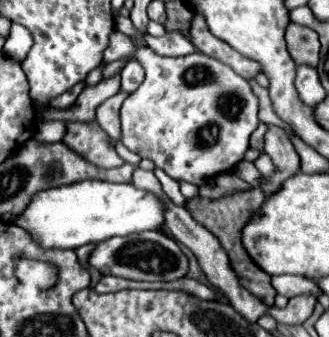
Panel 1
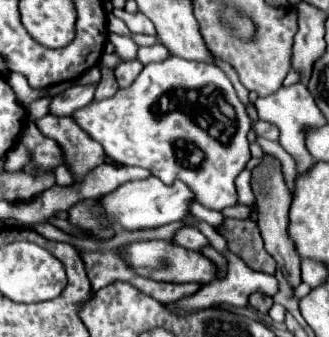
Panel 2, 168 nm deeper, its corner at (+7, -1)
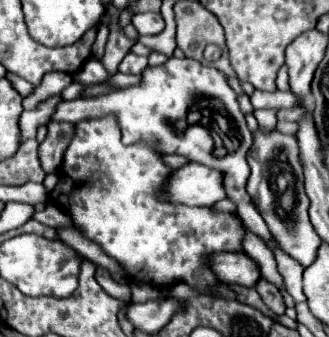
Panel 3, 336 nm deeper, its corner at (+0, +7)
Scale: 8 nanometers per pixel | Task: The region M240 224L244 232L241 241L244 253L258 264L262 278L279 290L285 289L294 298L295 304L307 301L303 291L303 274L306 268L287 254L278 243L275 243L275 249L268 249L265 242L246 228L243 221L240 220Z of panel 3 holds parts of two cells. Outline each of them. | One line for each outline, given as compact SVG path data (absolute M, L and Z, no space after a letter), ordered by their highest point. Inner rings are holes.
M240 220L240 224L244 232L241 241L244 253L250 256L250 258L258 264L262 278L265 278L265 280L274 284L274 286L279 290L285 289L282 277L280 277L277 270L276 259L274 259L273 251L268 249L265 242L261 241L252 230L248 230L243 221Z
M275 243L275 249L272 251L285 290L294 298L295 304L307 301L303 291L303 274L306 268L287 254L278 243Z

